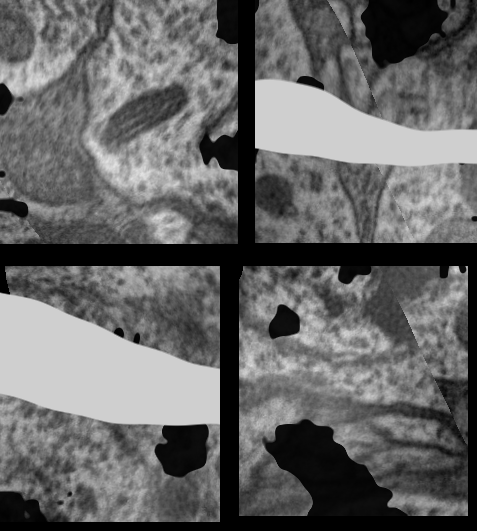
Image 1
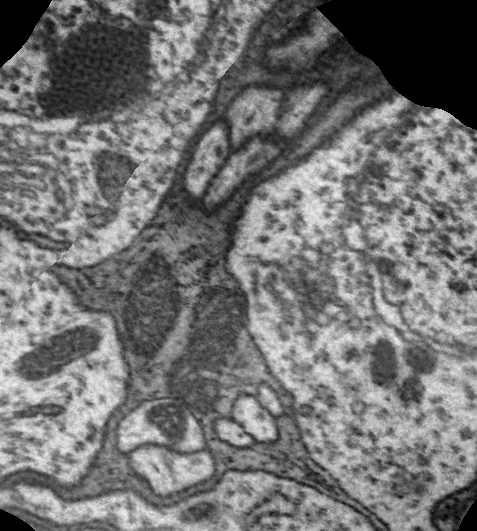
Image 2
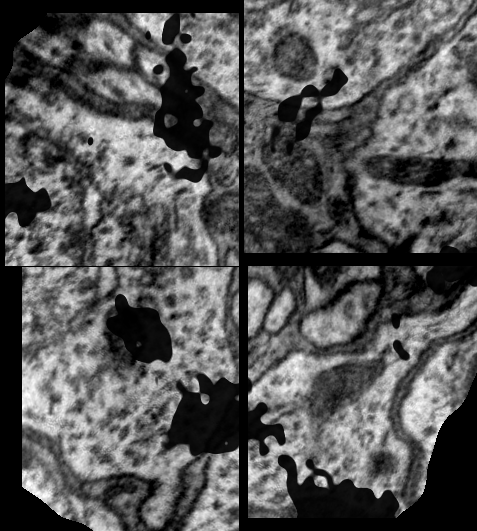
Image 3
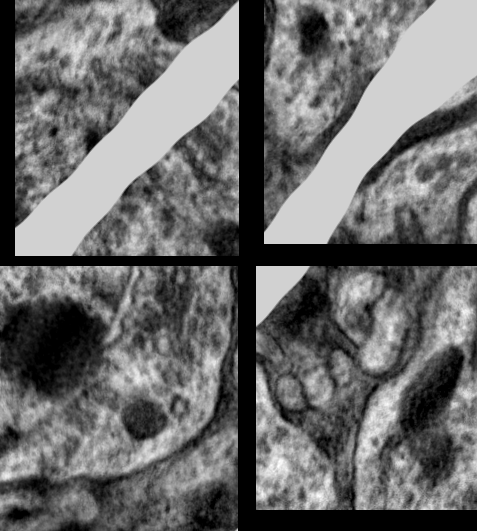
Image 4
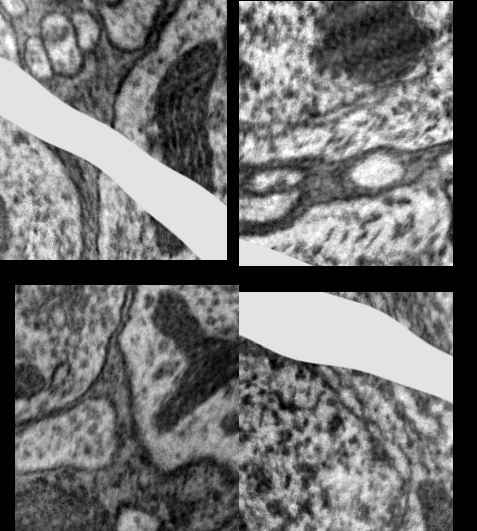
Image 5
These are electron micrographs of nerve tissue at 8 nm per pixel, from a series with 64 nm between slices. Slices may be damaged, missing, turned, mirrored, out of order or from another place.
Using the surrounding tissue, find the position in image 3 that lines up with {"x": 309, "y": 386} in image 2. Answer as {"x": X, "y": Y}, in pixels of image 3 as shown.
{"x": 204, "y": 324}

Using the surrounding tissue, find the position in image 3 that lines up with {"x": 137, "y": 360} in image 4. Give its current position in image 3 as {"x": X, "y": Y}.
{"x": 329, "y": 16}

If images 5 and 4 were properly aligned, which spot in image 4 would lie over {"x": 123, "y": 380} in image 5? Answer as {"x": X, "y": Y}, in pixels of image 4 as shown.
{"x": 277, "y": 112}

